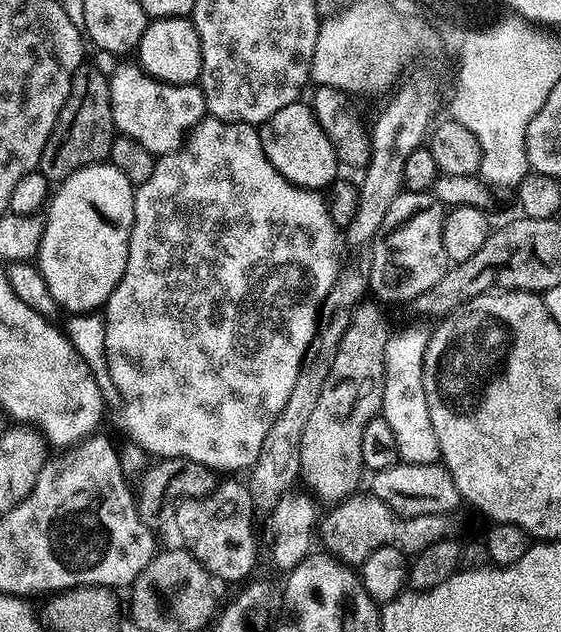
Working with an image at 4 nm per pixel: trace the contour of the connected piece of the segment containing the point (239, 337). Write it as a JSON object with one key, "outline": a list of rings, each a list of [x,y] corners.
{"outline":[[[205,118],[184,137],[184,143],[180,145],[180,149],[176,152],[167,152],[166,155],[156,160],[153,168],[153,174],[147,178],[146,182],[142,182],[136,188],[136,197],[134,198],[134,226],[130,234],[130,242],[128,243],[128,257],[126,258],[126,270],[122,274],[122,278],[118,282],[118,286],[114,290],[114,294],[110,294],[108,303],[102,309],[102,319],[104,329],[106,330],[106,362],[110,370],[110,378],[114,378],[114,386],[120,395],[120,403],[122,405],[122,413],[124,412],[124,428],[128,431],[128,436],[140,448],[145,448],[152,455],[152,458],[171,458],[180,456],[184,460],[190,462],[198,462],[202,466],[211,468],[217,474],[240,474],[245,470],[251,469],[252,463],[258,458],[258,454],[262,450],[262,441],[266,439],[266,433],[270,431],[270,426],[274,426],[274,422],[278,418],[278,414],[282,414],[282,406],[286,406],[286,402],[290,399],[290,390],[294,390],[294,382],[298,382],[298,374],[300,367],[304,364],[304,358],[308,354],[310,342],[315,338],[318,331],[318,325],[322,320],[322,309],[324,301],[328,299],[328,295],[332,292],[332,288],[336,284],[336,279],[340,274],[342,265],[342,232],[337,228],[336,224],[330,218],[328,213],[328,201],[319,191],[311,188],[299,188],[297,184],[292,184],[286,178],[282,178],[282,174],[278,174],[278,170],[274,170],[274,166],[270,162],[270,158],[266,158],[266,154],[262,150],[262,142],[260,141],[260,133],[251,124],[235,124],[234,122],[226,122],[215,118]]]}

